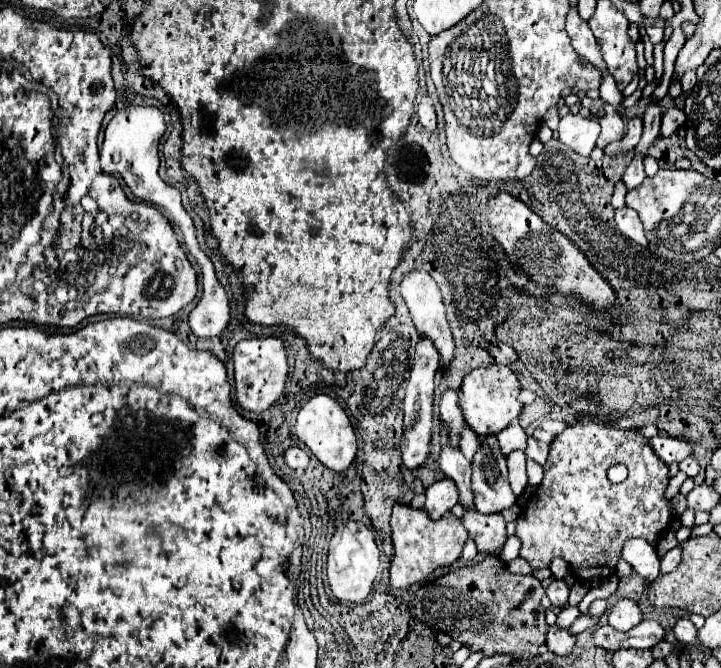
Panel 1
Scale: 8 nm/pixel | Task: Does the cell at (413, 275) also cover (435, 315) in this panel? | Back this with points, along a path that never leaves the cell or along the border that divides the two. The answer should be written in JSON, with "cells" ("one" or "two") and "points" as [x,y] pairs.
{"cells":"one","points":[[421,295]]}

